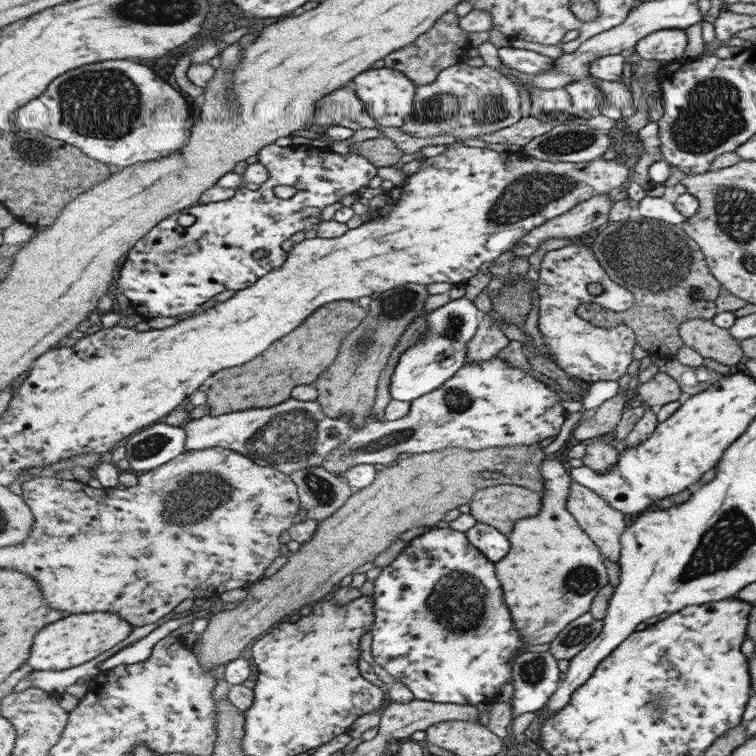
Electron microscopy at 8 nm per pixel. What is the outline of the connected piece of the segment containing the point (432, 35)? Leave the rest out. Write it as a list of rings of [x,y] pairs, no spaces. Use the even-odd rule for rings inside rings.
[[[454,10],[445,13],[429,33],[422,34],[417,41],[396,50],[384,58],[384,67],[403,71],[418,87],[433,84],[446,68],[463,63],[471,48],[469,34],[461,25],[461,17]]]

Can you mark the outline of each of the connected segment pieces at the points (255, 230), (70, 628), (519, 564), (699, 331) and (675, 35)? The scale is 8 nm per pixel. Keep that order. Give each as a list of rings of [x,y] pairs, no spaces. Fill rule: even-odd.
[[[274,143],[262,148],[257,155],[258,162],[264,164],[264,166],[269,170],[269,175],[271,178],[265,182],[265,184],[261,185],[258,190],[249,190],[249,188],[241,188],[241,190],[237,191],[236,196],[233,196],[230,200],[223,202],[213,202],[213,203],[201,203],[200,205],[193,206],[191,208],[183,209],[180,212],[172,214],[166,220],[163,220],[154,230],[151,230],[151,233],[148,233],[146,237],[142,239],[142,241],[138,241],[133,249],[127,253],[127,262],[124,262],[122,273],[119,277],[119,282],[117,282],[117,291],[121,292],[125,297],[127,297],[131,304],[132,309],[135,313],[141,315],[144,320],[148,320],[151,318],[159,318],[159,316],[181,316],[181,314],[195,314],[200,312],[201,304],[205,304],[205,302],[209,302],[213,296],[217,296],[217,294],[221,294],[221,292],[225,292],[225,290],[234,290],[240,291],[250,286],[253,286],[255,282],[257,282],[261,277],[265,277],[266,274],[273,272],[281,268],[286,264],[286,260],[289,255],[281,248],[281,244],[285,242],[285,240],[291,241],[291,236],[295,236],[297,232],[309,232],[309,230],[318,229],[321,225],[323,218],[323,210],[327,208],[327,206],[331,206],[331,204],[339,203],[340,200],[343,200],[345,196],[354,195],[361,188],[365,188],[369,186],[369,182],[377,176],[377,166],[374,163],[371,163],[369,159],[365,158],[365,155],[355,154],[353,151],[347,154],[341,154],[335,152],[333,150],[327,150],[326,148],[312,147],[307,145],[289,145],[286,147],[277,146]],[[277,186],[290,186],[297,189],[297,192],[287,200],[281,200],[281,198],[277,198],[275,196],[275,188]],[[180,214],[192,214],[196,221],[185,228],[185,226],[179,226],[179,215]],[[257,250],[268,250],[269,254],[263,259],[255,259],[253,258],[253,254],[257,252]]]
[[[94,612],[73,614],[67,616],[51,626],[45,626],[35,640],[34,649],[30,660],[27,662],[34,670],[69,670],[93,658],[99,658],[99,654],[113,651],[114,647],[131,637],[135,626],[121,618],[119,614],[112,612]]]
[[[548,457],[542,464],[541,471],[542,478],[546,481],[542,509],[537,516],[517,521],[515,530],[511,532],[511,554],[507,554],[507,558],[497,564],[499,580],[503,582],[507,602],[511,606],[511,612],[515,614],[515,624],[519,626],[521,638],[526,645],[551,644],[561,630],[590,612],[595,596],[598,596],[599,590],[605,588],[609,581],[602,550],[568,509],[568,496],[573,481],[570,472],[567,472],[561,460]]]
[[[694,318],[678,326],[678,336],[683,345],[702,356],[725,366],[743,361],[742,350],[736,345],[727,329],[715,326],[708,319]]]
[[[661,29],[647,34],[637,41],[631,48],[632,53],[639,55],[643,60],[681,60],[683,50],[687,46],[687,36],[681,29]]]

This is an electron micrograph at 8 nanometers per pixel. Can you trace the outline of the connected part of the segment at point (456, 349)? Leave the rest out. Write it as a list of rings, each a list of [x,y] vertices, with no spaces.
[[[459,298],[459,300],[449,301],[444,306],[431,311],[428,314],[428,330],[425,336],[401,355],[394,369],[389,386],[392,398],[412,403],[416,398],[439,389],[440,386],[443,386],[448,380],[451,380],[457,374],[457,371],[466,363],[469,341],[476,335],[482,317],[483,312],[469,298]]]

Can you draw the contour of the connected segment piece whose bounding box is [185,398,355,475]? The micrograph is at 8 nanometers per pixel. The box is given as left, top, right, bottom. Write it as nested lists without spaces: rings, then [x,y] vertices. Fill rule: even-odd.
[[[291,398],[282,405],[235,411],[229,414],[205,415],[185,422],[188,450],[227,448],[239,451],[264,467],[291,475],[310,466],[323,467],[326,458],[347,442],[354,431],[353,422],[331,418],[317,401],[303,402]]]

